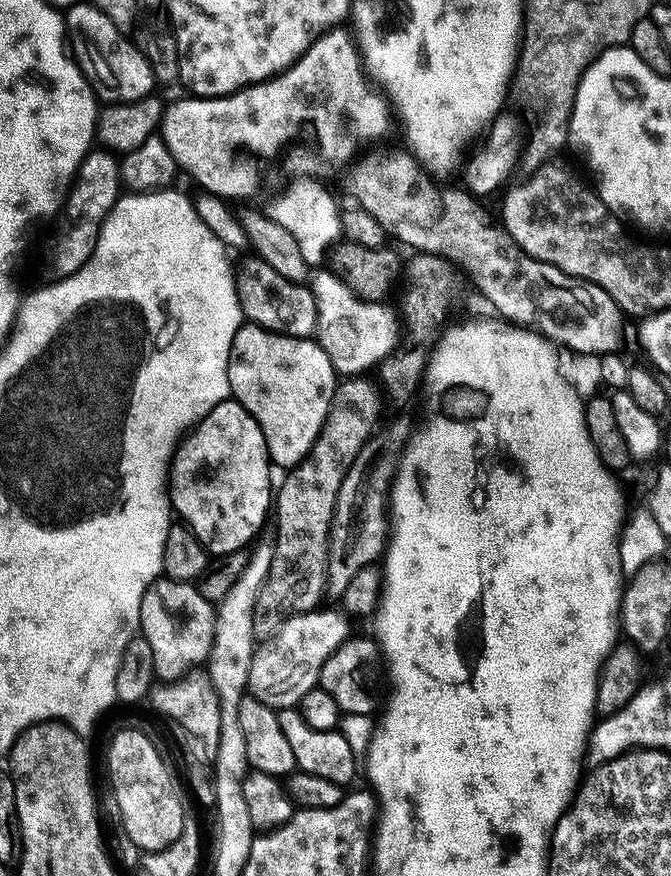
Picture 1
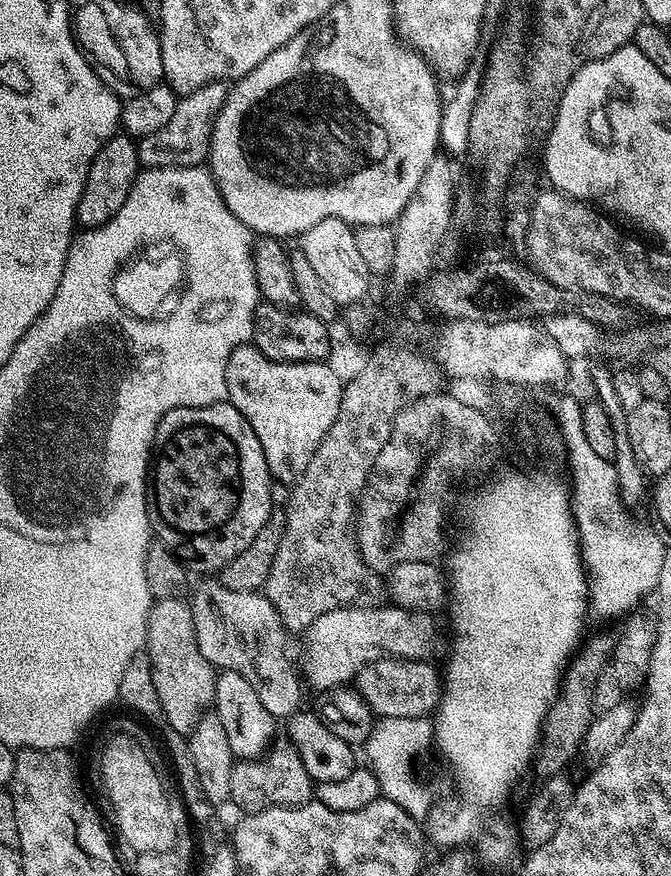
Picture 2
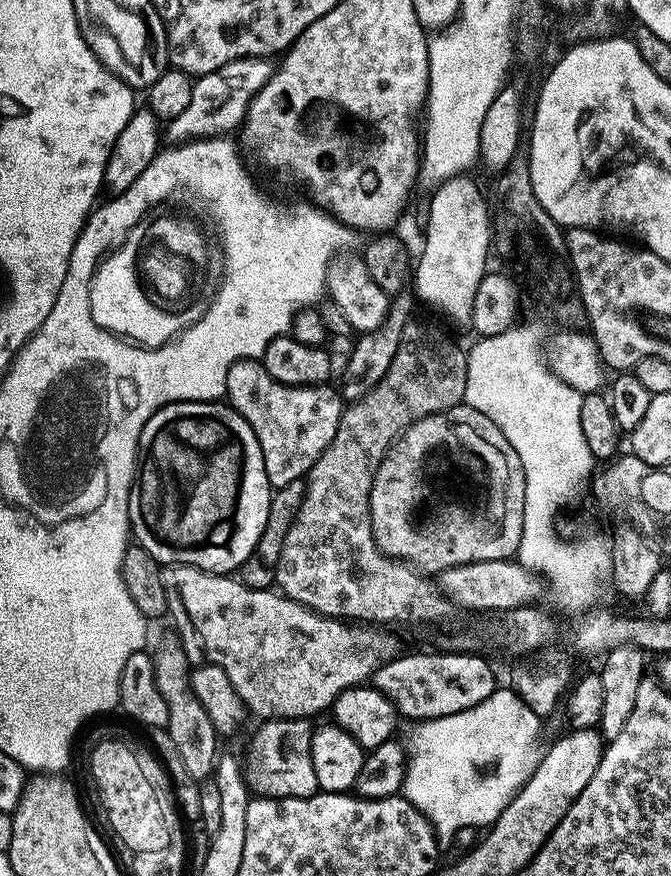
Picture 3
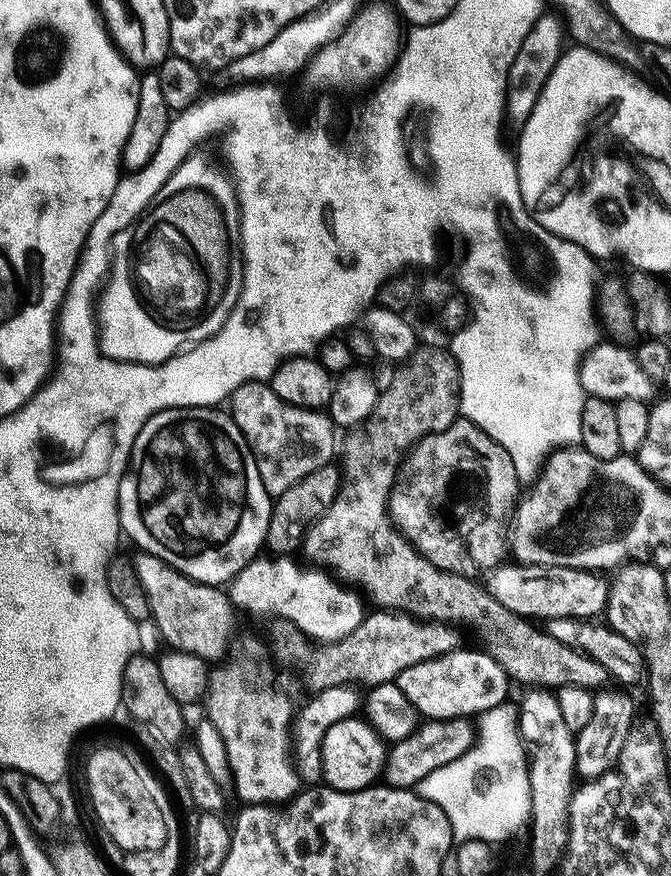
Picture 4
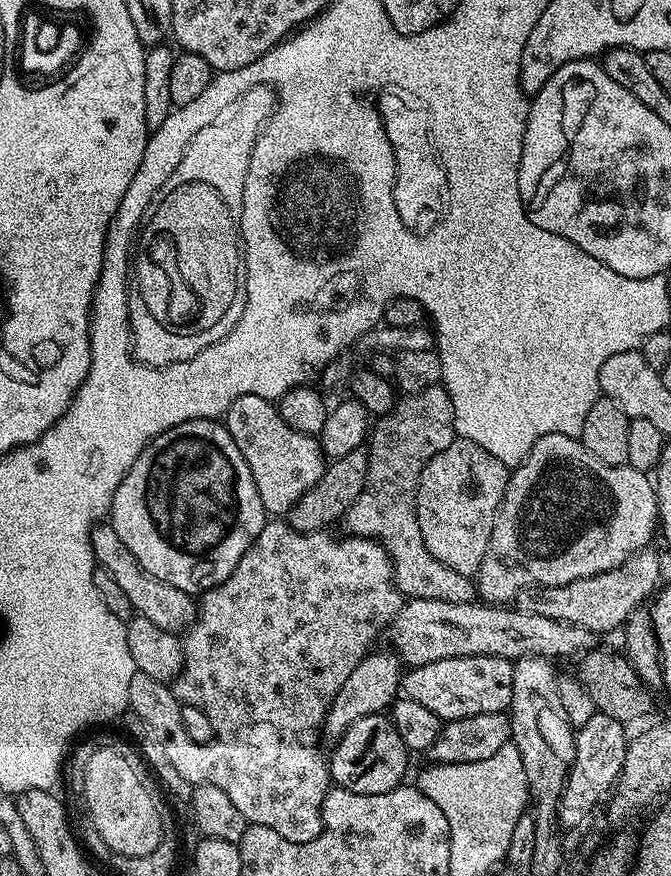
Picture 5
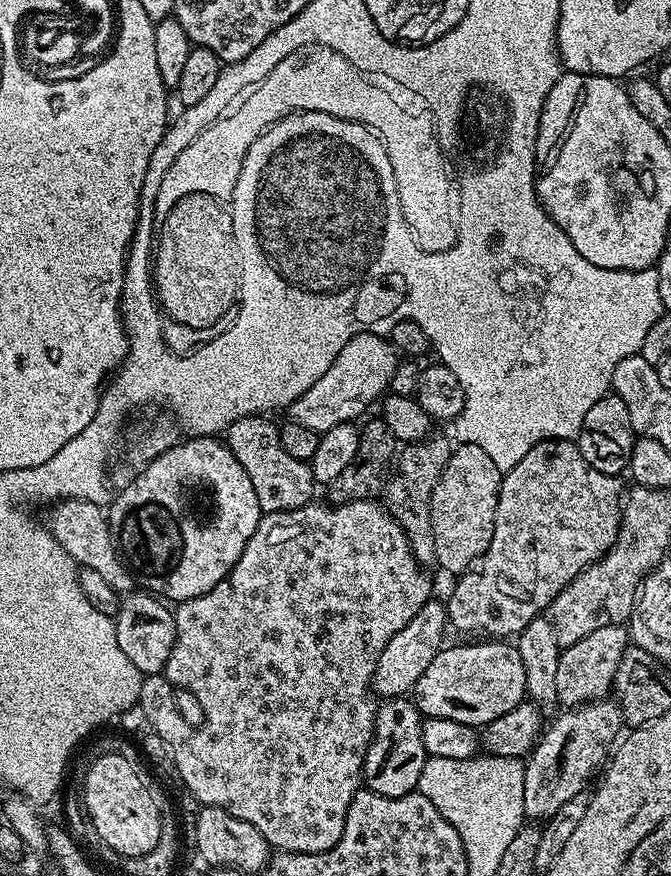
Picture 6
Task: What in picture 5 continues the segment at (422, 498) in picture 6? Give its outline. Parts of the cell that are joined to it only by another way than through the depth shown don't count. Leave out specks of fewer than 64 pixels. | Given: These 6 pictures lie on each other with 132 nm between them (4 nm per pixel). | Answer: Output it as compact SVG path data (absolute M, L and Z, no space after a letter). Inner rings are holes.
M431 386L397 399L396 405L371 425L366 441L370 449L366 486L342 521L351 535L383 544L392 559L396 589L414 600L467 604L478 592L473 577L458 574L458 570L450 570L450 566L442 566L442 562L426 550L416 513L418 486L426 462L430 462L434 454L442 454L442 450L457 439L454 406L445 387Z

